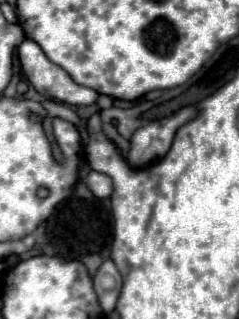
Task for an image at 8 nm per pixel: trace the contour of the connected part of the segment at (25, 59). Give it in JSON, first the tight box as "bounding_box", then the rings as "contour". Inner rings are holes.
{"bounding_box":[18,39,98,105],"contour":[[[24,39],[20,43],[18,57],[24,75],[42,95],[66,105],[92,105],[98,99],[98,93],[94,89],[76,85],[72,77],[64,73],[64,69],[48,61],[40,45],[36,45],[32,39]]]}

